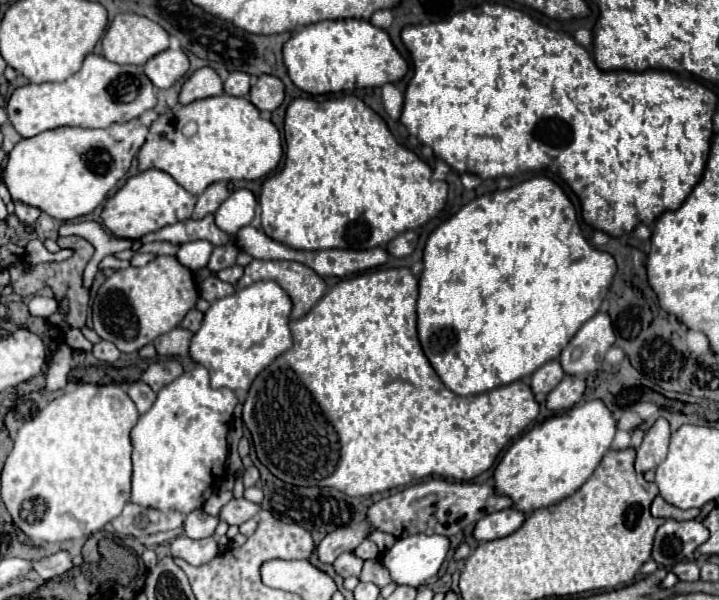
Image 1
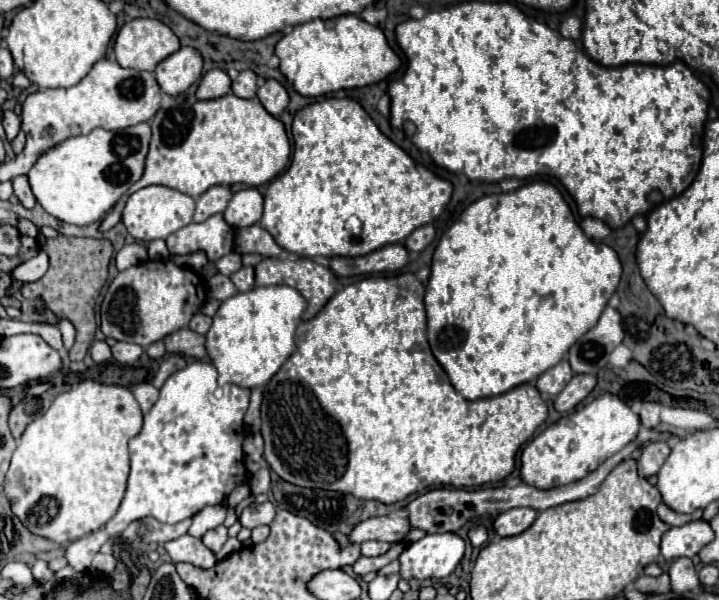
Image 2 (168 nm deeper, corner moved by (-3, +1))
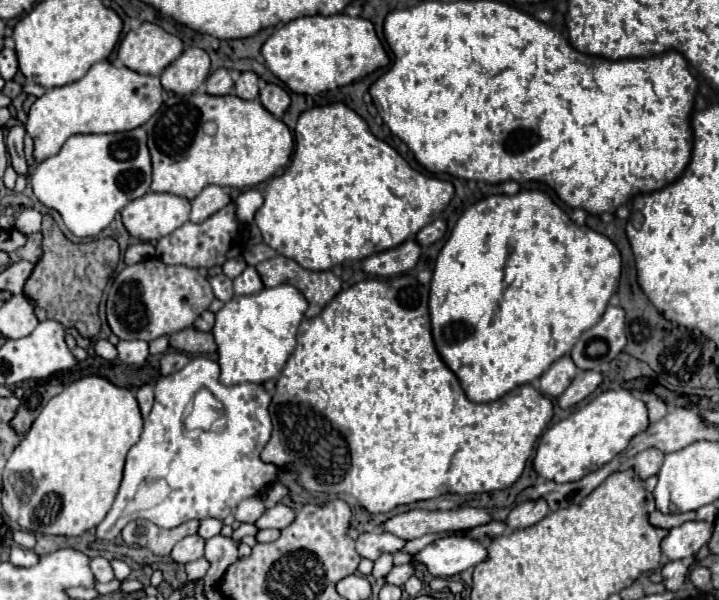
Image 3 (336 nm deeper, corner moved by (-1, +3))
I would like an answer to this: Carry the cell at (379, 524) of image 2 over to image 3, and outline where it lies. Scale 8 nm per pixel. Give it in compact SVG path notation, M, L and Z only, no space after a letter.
M463 508L449 512L429 512L429 510L409 510L397 514L381 524L385 532L391 532L397 538L411 540L427 532L447 532L447 530L467 530L479 524L487 524L491 516L481 508Z

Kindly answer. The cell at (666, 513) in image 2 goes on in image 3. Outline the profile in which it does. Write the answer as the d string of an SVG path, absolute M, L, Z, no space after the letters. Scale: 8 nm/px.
M655 510L651 516L649 516L649 522L653 526L659 526L659 528L675 528L675 526L681 526L683 522L687 520L695 520L695 512L685 512L685 514L663 514L659 510Z

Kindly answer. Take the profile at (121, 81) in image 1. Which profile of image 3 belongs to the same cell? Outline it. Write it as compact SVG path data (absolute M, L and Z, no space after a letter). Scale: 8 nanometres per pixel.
M101 60L77 82L51 88L37 98L29 110L25 130L35 140L33 156L37 162L57 154L71 134L125 132L143 126L161 106L163 88L159 78L137 74L118 60Z

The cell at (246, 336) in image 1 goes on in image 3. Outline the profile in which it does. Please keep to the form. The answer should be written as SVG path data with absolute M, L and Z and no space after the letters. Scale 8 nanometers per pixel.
M281 284L275 288L263 288L257 294L241 296L229 300L217 314L213 336L217 344L217 362L221 366L219 382L225 386L241 384L241 382L267 382L277 378L293 354L297 342L295 334L307 310L305 296L289 286Z

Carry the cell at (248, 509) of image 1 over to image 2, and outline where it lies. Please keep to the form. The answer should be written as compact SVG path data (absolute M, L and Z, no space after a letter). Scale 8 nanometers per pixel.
M265 502L265 504L259 504L259 506L251 506L251 508L245 508L239 522L241 526L253 530L255 526L263 526L263 524L271 524L273 518L277 514L277 506L271 504L271 502Z

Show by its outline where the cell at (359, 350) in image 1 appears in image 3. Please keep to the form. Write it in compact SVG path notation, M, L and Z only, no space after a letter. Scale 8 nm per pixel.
M393 276L387 280L363 280L347 290L341 290L319 316L303 320L297 332L297 348L289 356L277 384L275 392L269 404L269 416L273 422L271 438L267 446L261 452L261 460L267 464L275 464L277 468L287 468L291 474L297 476L297 482L317 494L351 494L355 496L361 506L365 506L369 512L389 512L395 506L411 504L417 500L427 500L441 496L445 492L453 494L475 494L475 492L493 492L509 488L517 482L521 476L525 462L529 460L535 442L539 434L545 430L553 416L553 404L549 398L539 394L531 384L517 386L513 392L501 396L499 400L475 404L467 400L457 376L447 368L447 364L441 360L441 356L435 350L433 338L431 338L431 324L429 324L429 290L419 284L413 276Z

